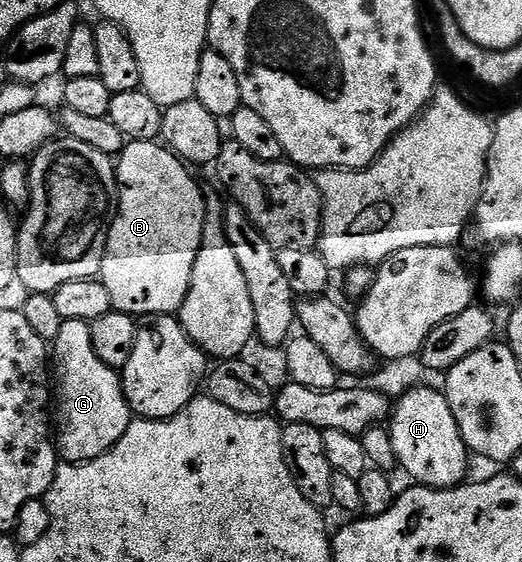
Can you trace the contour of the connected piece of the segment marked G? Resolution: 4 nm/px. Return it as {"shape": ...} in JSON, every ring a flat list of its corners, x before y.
{"shape":[[63,321,53,344,53,437,60,459,67,464,92,462,115,447,132,421,123,379,93,352,90,325]]}

